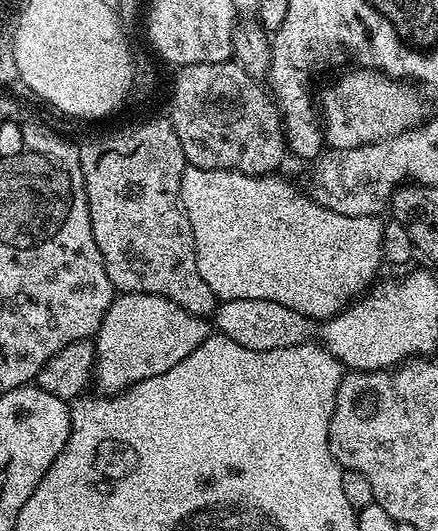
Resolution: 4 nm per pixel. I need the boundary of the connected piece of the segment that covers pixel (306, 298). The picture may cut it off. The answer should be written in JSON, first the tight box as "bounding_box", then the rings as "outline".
{"bounding_box":[181,165,383,320],"outline":[[[186,165],[181,181],[181,207],[185,209],[185,215],[191,224],[193,244],[197,248],[199,276],[203,276],[203,280],[207,280],[207,288],[211,288],[211,292],[215,292],[218,299],[227,302],[231,300],[275,300],[275,304],[295,308],[295,312],[314,320],[334,318],[340,310],[350,305],[378,277],[378,275],[376,276],[377,269],[380,268],[381,262],[383,263],[381,253],[383,248],[382,219],[377,216],[372,218],[339,216],[339,212],[331,212],[331,208],[320,206],[314,198],[309,197],[304,189],[296,190],[287,179],[277,177],[240,174],[238,170],[204,170],[198,166]]]}

